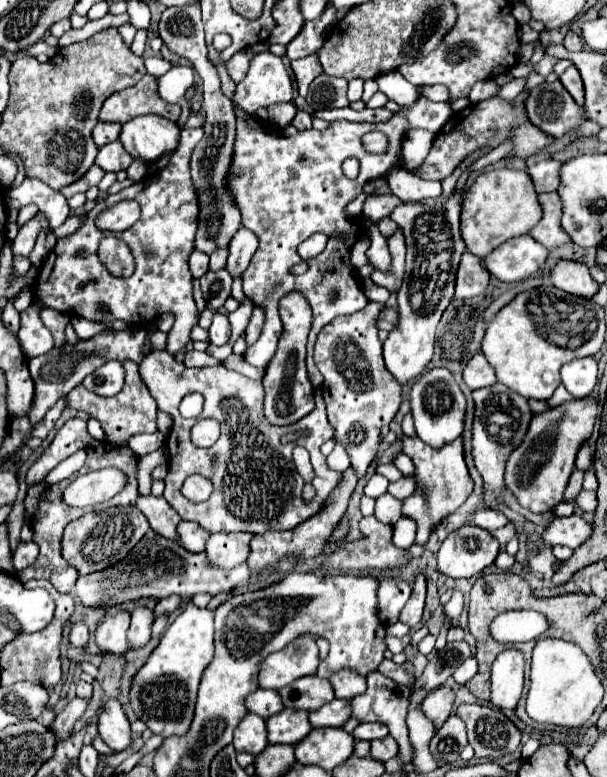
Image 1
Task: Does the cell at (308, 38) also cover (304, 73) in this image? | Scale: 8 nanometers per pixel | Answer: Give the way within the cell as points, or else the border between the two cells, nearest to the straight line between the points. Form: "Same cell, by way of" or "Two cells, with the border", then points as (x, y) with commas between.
Two cells, with the border (291, 60), (302, 59), (303, 57), (308, 57), (313, 53), (318, 53)

